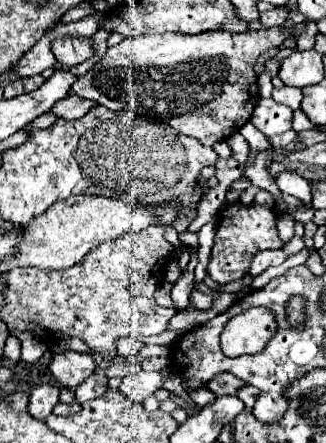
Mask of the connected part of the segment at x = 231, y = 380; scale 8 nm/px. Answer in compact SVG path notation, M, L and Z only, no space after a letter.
M221 372L213 380L209 380L207 386L215 396L223 396L223 394L235 394L241 386L245 386L245 382L229 372Z

